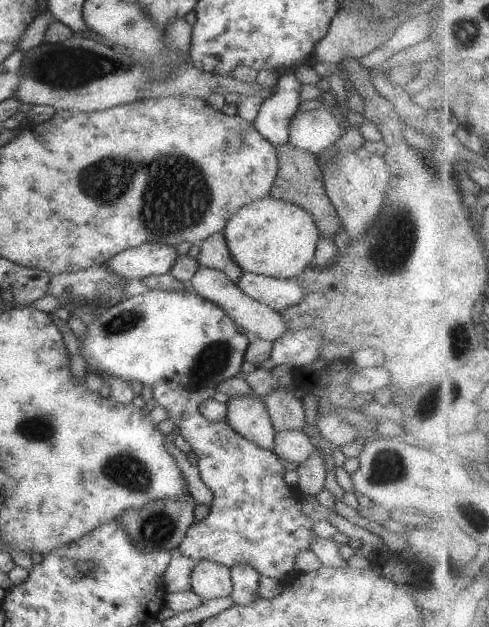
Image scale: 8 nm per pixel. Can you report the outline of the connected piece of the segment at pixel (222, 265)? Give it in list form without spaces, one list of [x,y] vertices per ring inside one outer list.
[[[222,231],[207,236],[207,238],[197,245],[199,252],[194,260],[197,262],[198,267],[223,272],[229,282],[236,284],[239,276],[242,276],[243,273],[239,269],[239,266],[231,260],[231,256],[227,252]]]

